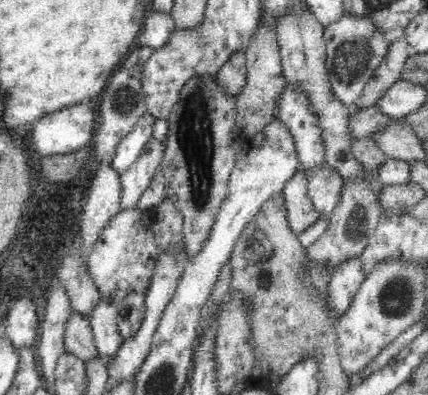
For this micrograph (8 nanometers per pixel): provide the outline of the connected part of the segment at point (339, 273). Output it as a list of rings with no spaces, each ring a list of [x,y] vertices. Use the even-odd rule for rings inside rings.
[[[360,257],[347,258],[335,268],[328,286],[327,305],[339,320],[344,316],[344,312],[348,312],[348,307],[357,295],[365,276]]]

